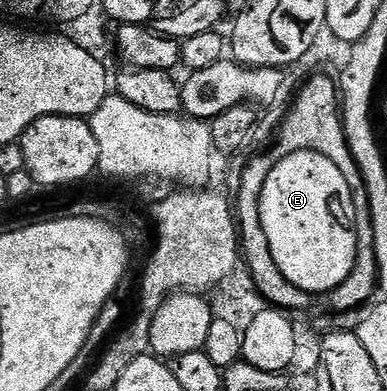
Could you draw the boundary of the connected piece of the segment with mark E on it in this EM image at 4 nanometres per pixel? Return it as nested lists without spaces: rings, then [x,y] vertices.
[[[300,150],[288,154],[285,158],[277,158],[271,168],[267,182],[263,186],[259,216],[263,231],[267,234],[269,253],[274,257],[279,272],[295,286],[307,294],[328,296],[332,290],[339,288],[355,266],[356,258],[356,216],[358,207],[353,206],[355,193],[348,188],[347,180],[327,160],[327,156],[319,156],[317,152]]]

